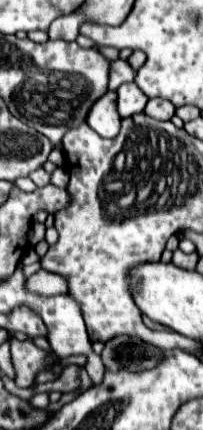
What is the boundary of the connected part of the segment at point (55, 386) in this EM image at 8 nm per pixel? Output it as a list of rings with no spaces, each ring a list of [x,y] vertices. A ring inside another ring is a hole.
[[[64,366],[64,370],[60,372],[60,376],[55,381],[43,384],[35,384],[36,394],[43,392],[58,391],[61,393],[72,392],[74,388],[80,388],[80,380],[78,380],[78,366]]]

